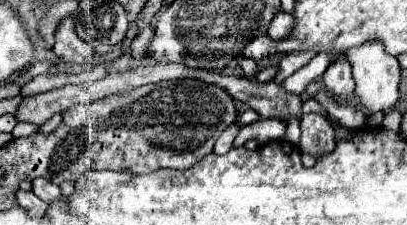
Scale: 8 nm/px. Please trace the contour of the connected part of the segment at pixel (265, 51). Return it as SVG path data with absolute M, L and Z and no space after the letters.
M268 35L256 37L256 39L244 49L244 57L254 59L254 61L262 61L262 59L270 57L270 45L272 45L272 39L270 39Z

